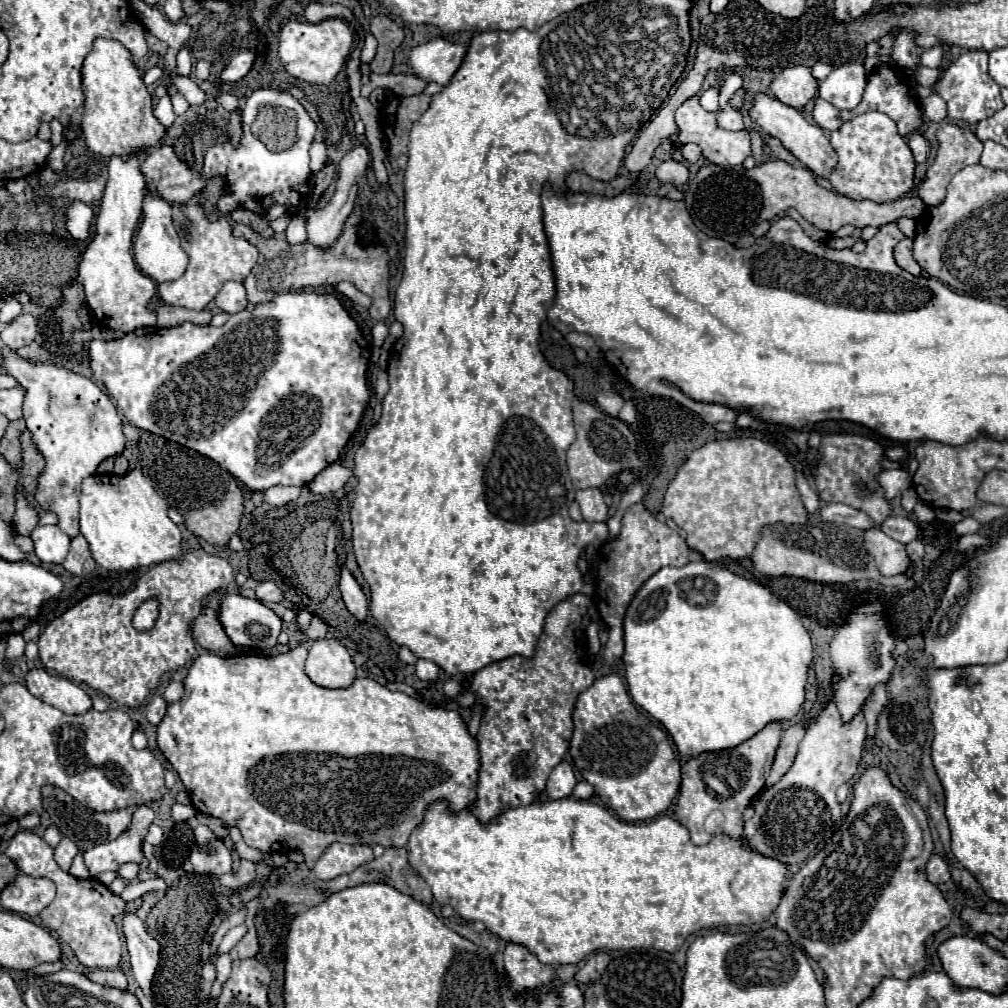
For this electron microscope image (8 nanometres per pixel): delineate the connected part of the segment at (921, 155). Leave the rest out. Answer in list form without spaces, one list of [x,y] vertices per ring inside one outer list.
[[[912,133],[912,135],[908,135],[908,145],[910,145],[910,151],[914,155],[914,161],[924,163],[928,157],[928,151],[930,151],[928,141],[920,133]]]

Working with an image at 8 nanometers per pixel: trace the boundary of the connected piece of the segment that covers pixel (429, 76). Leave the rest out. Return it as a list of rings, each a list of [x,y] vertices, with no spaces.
[[[432,39],[424,45],[414,47],[408,63],[418,77],[448,85],[450,77],[458,71],[458,65],[462,65],[464,55],[464,45],[456,45],[446,39]]]

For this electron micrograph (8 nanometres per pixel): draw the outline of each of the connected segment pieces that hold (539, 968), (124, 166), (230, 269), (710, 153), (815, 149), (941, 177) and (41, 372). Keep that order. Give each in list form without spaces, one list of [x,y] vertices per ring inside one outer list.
[[[508,943],[504,949],[504,967],[510,977],[510,985],[516,993],[526,989],[538,989],[554,979],[554,967],[538,961],[530,949],[518,943]]]
[[[132,155],[128,161],[112,157],[108,163],[108,183],[104,189],[102,205],[96,217],[96,235],[88,243],[82,261],[80,275],[84,285],[84,301],[94,313],[100,325],[108,325],[112,331],[130,333],[136,327],[154,327],[156,313],[148,311],[148,301],[156,293],[156,283],[136,269],[132,257],[132,237],[142,215],[144,199],[144,175],[140,173],[140,155]]]
[[[174,205],[172,217],[174,217],[176,231],[182,239],[182,249],[188,253],[190,263],[186,273],[180,279],[158,284],[158,293],[165,304],[182,305],[182,307],[200,311],[216,297],[216,293],[222,289],[226,281],[246,279],[246,275],[256,265],[258,249],[250,245],[246,239],[232,237],[232,225],[228,217],[208,221],[204,217],[202,207],[198,205]]]
[[[694,95],[686,99],[678,109],[676,109],[676,125],[678,125],[678,143],[696,143],[702,149],[702,155],[716,165],[722,167],[734,167],[742,165],[742,161],[752,155],[750,151],[750,135],[746,129],[742,131],[728,131],[718,125],[718,115],[720,111],[704,111],[700,109],[700,97]]]
[[[756,95],[752,107],[750,107],[750,117],[756,121],[756,125],[782,141],[782,145],[786,145],[786,149],[790,149],[790,153],[802,161],[804,167],[808,167],[816,177],[830,177],[830,173],[836,169],[838,165],[838,155],[834,153],[832,145],[830,145],[830,137],[824,129],[820,129],[818,125],[814,123],[808,123],[798,109],[794,107],[788,107],[784,103],[780,103],[778,99],[774,97],[768,97],[768,95]]]
[[[942,123],[936,131],[936,141],[938,141],[938,151],[934,161],[930,163],[924,181],[920,185],[920,199],[928,205],[940,205],[946,197],[946,187],[950,183],[950,177],[954,177],[954,173],[958,169],[964,169],[966,165],[974,165],[980,161],[980,153],[982,153],[982,141],[976,137],[976,133],[970,127],[960,127],[956,123]]]
[[[18,353],[4,355],[4,369],[24,389],[24,421],[32,433],[32,443],[46,461],[38,475],[34,499],[44,511],[56,513],[58,527],[68,537],[76,537],[82,479],[94,475],[104,459],[120,455],[126,447],[118,409],[96,383],[68,369],[30,365]]]

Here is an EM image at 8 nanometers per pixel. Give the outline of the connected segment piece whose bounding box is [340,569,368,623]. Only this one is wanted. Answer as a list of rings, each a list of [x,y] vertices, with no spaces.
[[[342,569],[342,575],[340,575],[340,593],[342,593],[346,609],[360,623],[364,623],[366,615],[368,615],[368,601],[366,601],[366,595],[362,593],[360,585],[354,581],[354,577],[350,575],[348,569]]]

